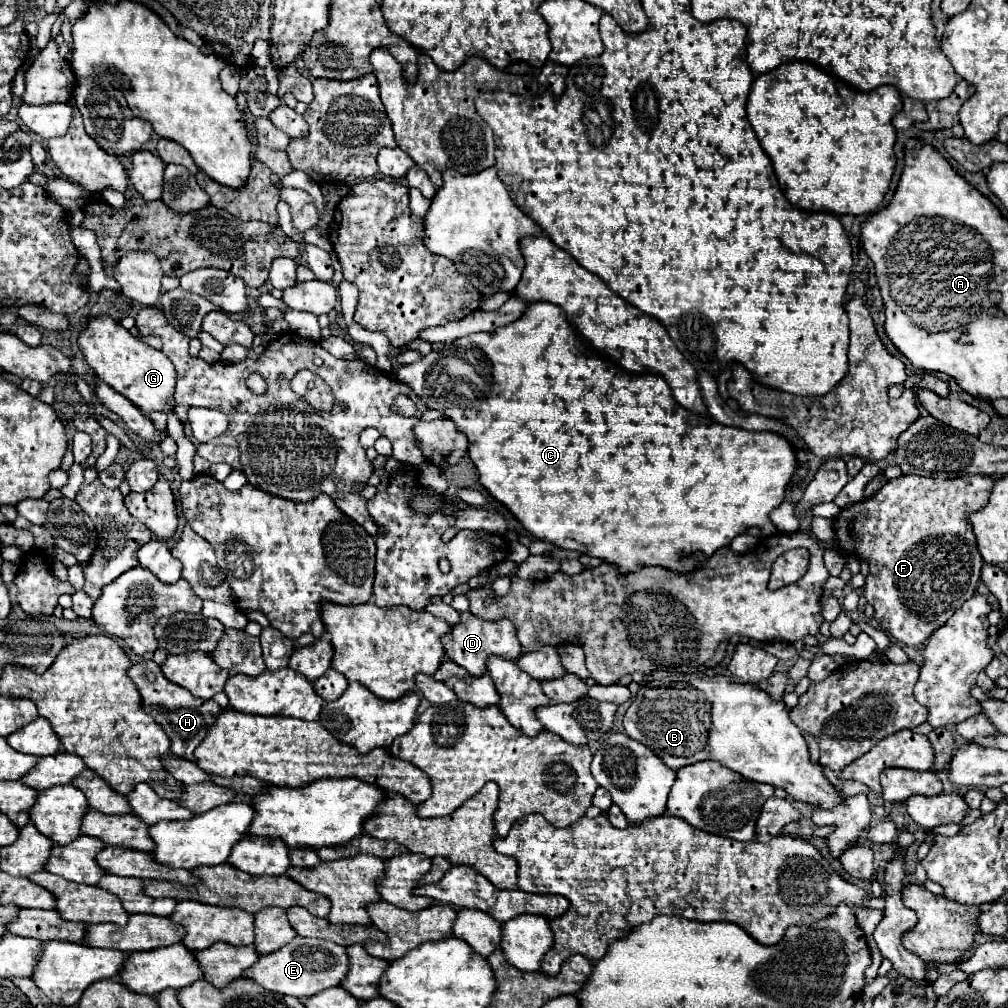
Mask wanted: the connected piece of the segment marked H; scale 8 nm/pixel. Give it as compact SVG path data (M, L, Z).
M158 666L158 692L156 696L150 694L142 694L142 708L160 724L160 728L164 726L164 732L170 738L170 750L176 756L182 756L190 762L194 762L194 750L196 746L204 740L204 736L208 734L208 728L216 722L218 714L222 712L222 708L214 702L214 700L200 700L194 698L188 690L168 682L162 674L160 674L160 666Z

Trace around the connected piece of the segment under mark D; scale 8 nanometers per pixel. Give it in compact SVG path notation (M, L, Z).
M470 612L460 614L460 624L452 626L452 632L448 632L446 636L442 636L442 644L446 648L446 656L460 664L462 668L468 670L470 676L480 678L484 674L488 674L486 670L486 660L490 656L500 656L506 660L518 660L522 656L522 646L516 640L516 630L514 624L510 620L496 620L496 622L488 622L488 620L480 620Z

